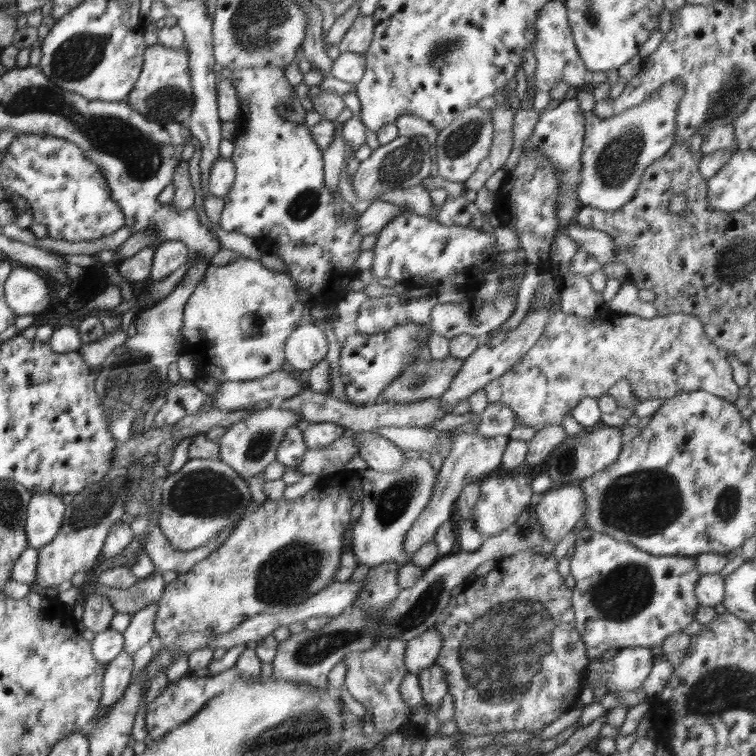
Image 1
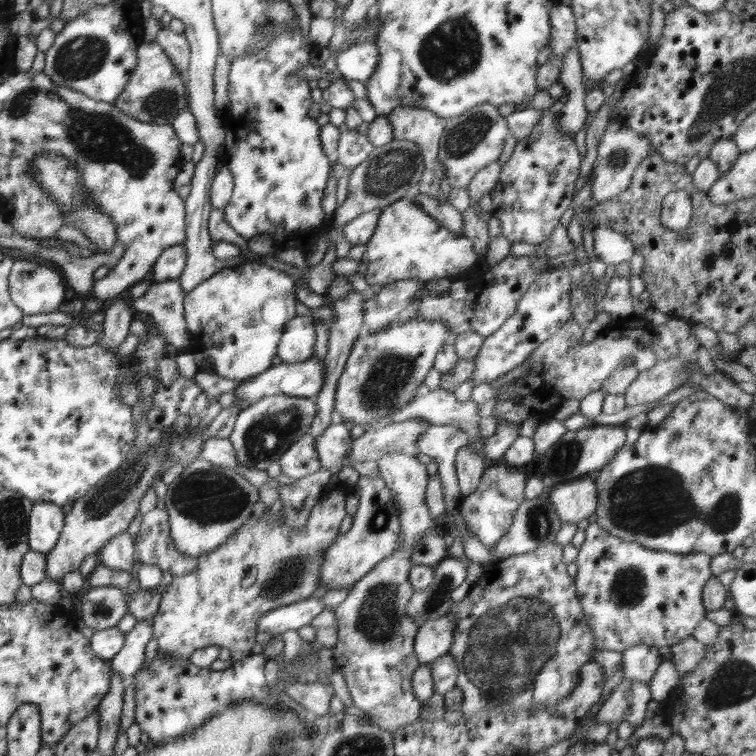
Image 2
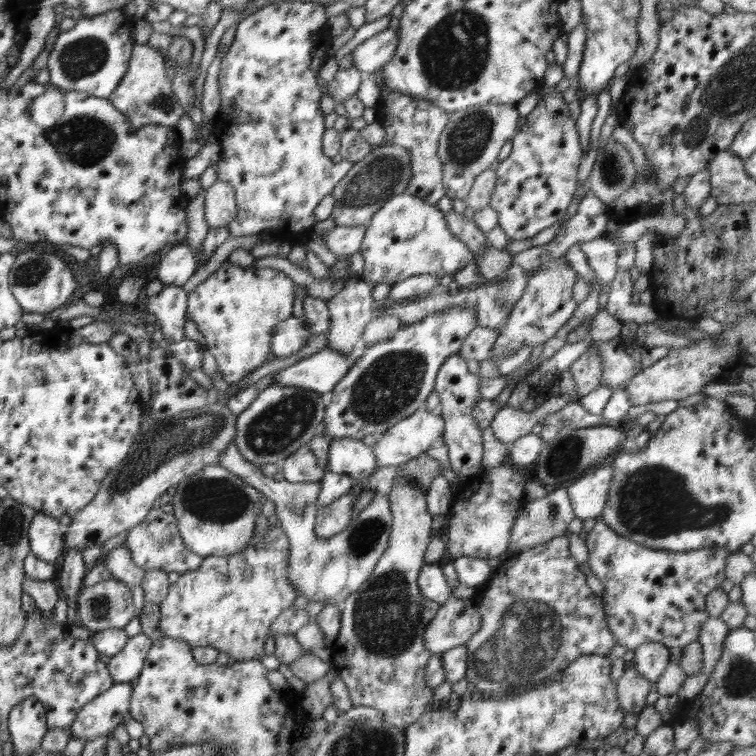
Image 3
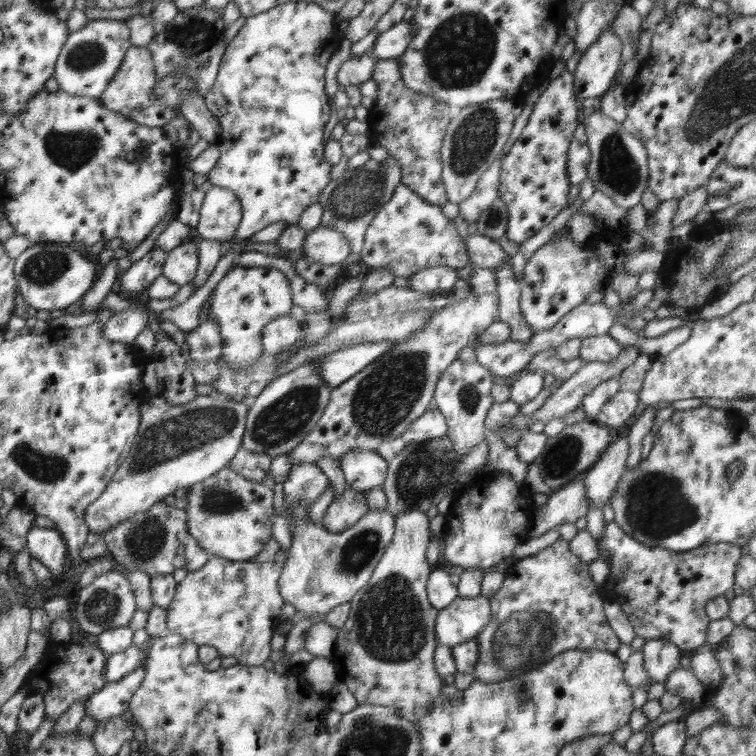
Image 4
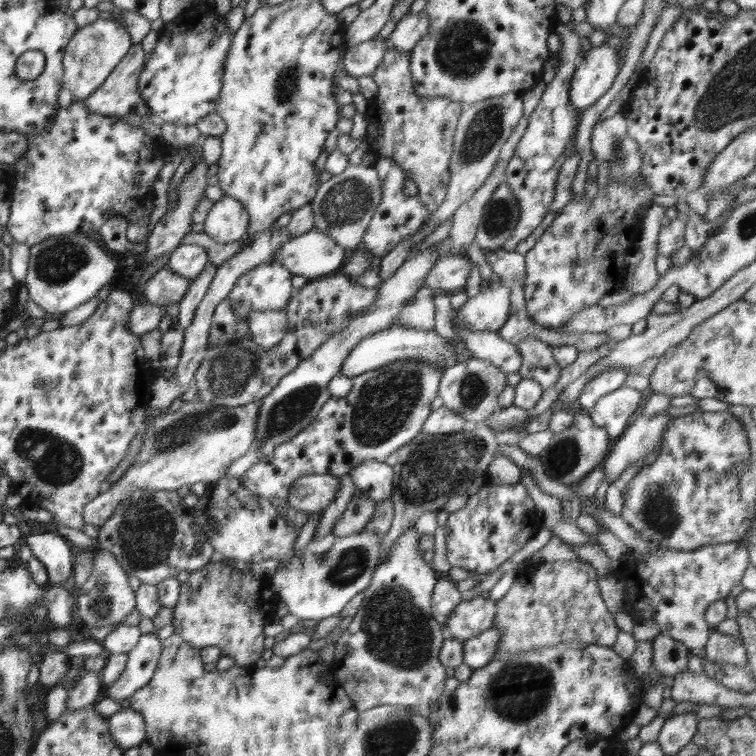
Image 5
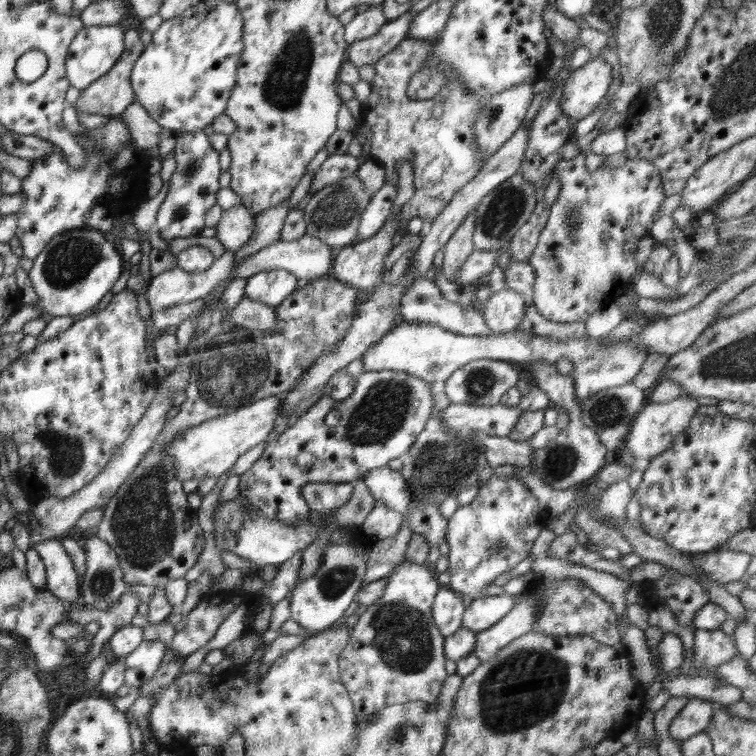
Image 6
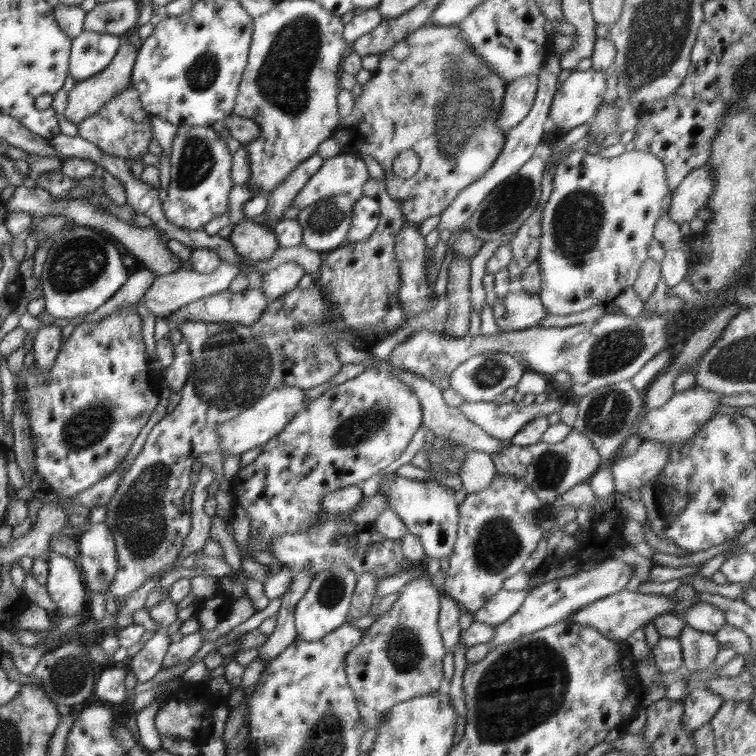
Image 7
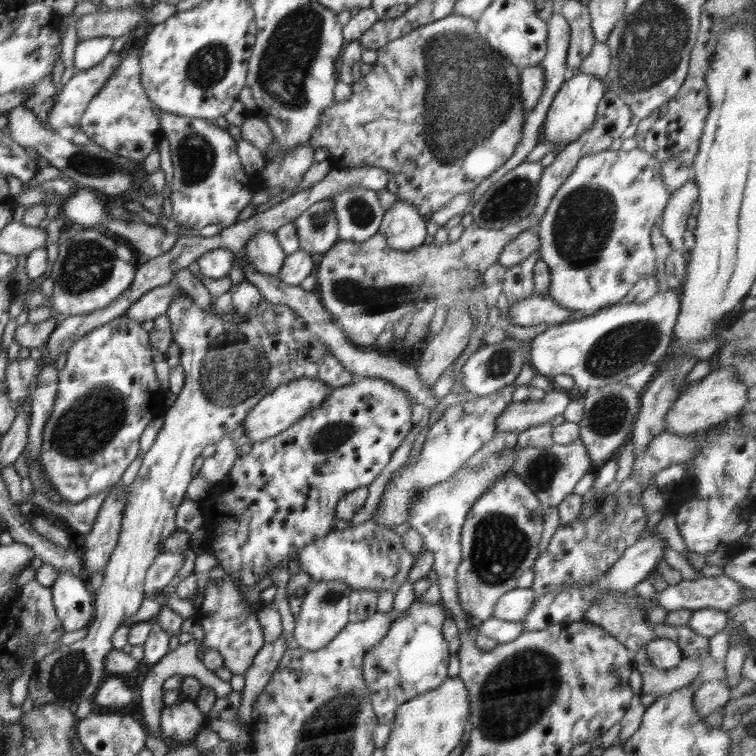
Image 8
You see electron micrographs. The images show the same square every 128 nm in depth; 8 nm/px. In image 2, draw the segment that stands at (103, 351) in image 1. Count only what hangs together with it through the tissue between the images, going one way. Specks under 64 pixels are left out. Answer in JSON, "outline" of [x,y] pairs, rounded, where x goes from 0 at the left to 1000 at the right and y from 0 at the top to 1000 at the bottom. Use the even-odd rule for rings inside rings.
{"outline":[[[161,389],[139,411],[138,425],[131,430],[132,444],[126,452],[132,460],[153,466],[156,458],[169,447],[175,425],[173,399]]]}

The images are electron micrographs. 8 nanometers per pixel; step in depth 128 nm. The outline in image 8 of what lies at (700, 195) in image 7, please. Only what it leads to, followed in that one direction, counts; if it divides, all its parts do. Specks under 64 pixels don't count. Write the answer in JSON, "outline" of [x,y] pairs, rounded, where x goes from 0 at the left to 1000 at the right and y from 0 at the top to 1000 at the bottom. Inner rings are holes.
{"outline":[[[917,235],[909,238],[885,261],[874,286],[874,307],[881,312],[892,332],[909,335],[909,328],[903,323],[902,310],[909,304],[910,288],[914,286],[913,280],[923,261],[923,245]]]}

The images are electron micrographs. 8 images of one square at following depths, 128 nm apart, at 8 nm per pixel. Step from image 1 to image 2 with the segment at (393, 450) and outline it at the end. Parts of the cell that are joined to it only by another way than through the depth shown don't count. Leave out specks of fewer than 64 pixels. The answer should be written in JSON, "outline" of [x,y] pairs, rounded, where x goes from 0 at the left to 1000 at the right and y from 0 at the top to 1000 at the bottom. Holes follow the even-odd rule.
{"outline":[[[517,598],[504,603],[499,615],[521,656],[533,718],[519,735],[501,743],[467,772],[456,795],[444,802],[447,849],[439,858],[439,868],[443,886],[456,897],[466,931],[488,946],[491,958],[520,970],[553,951],[558,935],[544,906],[545,893],[557,880],[548,865],[549,841],[556,828],[536,807],[549,782],[541,771],[542,751],[548,747],[544,730],[548,718],[556,717],[562,704],[571,698],[571,687],[563,667],[567,630],[561,612],[549,603]]]}

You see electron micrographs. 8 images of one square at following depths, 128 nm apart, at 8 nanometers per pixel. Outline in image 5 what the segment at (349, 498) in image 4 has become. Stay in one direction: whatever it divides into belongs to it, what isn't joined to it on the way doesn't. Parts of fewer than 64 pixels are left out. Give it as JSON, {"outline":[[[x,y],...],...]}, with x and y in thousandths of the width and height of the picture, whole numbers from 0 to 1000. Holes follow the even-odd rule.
{"outline":[[[485,656],[464,660],[455,680],[440,693],[438,705],[448,710],[475,705],[491,689],[495,681],[495,667],[496,663]]]}

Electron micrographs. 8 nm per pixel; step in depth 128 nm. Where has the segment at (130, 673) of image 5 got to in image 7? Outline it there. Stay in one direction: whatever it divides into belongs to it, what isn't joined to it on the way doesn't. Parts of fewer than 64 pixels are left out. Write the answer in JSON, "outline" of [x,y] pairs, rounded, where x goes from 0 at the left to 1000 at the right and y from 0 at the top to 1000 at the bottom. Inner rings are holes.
{"outline":[[[212,831],[188,854],[180,868],[168,872],[168,886],[175,888],[183,902],[196,902],[213,885],[218,865],[226,852],[220,831]]]}

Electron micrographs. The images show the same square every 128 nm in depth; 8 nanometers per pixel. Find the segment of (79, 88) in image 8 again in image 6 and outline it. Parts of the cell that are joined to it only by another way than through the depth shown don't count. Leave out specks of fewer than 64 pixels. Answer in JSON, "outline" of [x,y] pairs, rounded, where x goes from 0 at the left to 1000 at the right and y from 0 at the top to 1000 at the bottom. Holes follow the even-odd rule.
{"outline":[[[165,34],[163,42],[165,62],[161,74],[159,74],[153,85],[138,101],[126,106],[116,116],[108,118],[101,134],[101,146],[104,148],[148,155],[161,151],[169,140],[180,135],[179,124],[173,115],[173,95],[177,83],[188,71],[192,61],[185,53],[185,42],[177,34]]]}

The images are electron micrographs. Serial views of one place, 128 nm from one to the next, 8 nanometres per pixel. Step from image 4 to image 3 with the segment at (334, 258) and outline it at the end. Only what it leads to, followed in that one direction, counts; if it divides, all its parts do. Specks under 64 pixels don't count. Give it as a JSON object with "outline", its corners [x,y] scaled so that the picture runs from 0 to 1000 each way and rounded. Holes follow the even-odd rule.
{"outline":[[[444,298],[437,306],[426,311],[426,316],[431,320],[431,325],[437,333],[440,333],[444,341],[451,336],[463,339],[468,333],[476,331],[484,299],[471,298],[467,300],[456,300]]]}

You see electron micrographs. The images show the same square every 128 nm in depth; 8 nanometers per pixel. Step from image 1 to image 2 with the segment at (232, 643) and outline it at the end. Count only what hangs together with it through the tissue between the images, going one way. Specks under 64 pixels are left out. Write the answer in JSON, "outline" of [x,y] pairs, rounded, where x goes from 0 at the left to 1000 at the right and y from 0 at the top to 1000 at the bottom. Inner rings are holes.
{"outline":[[[407,790],[405,794],[372,802],[341,819],[340,836],[354,836],[362,841],[378,835],[390,835],[409,827],[413,819],[431,804],[434,803],[426,798],[423,790]]]}

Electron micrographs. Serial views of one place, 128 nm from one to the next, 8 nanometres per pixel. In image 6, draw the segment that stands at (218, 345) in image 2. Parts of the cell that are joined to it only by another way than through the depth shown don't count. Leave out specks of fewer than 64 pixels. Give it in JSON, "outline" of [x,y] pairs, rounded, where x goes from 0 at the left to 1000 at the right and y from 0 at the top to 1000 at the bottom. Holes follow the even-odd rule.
{"outline":[[[378,356],[348,357],[325,369],[323,389],[362,407],[393,382],[393,370]]]}

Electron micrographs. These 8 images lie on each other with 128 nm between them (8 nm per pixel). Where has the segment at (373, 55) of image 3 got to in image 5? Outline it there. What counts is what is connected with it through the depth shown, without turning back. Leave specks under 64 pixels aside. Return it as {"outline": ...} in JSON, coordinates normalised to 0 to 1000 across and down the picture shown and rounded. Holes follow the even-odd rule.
{"outline":[[[560,13],[541,17],[524,32],[521,42],[513,48],[512,58],[521,66],[545,66],[554,53],[569,42],[569,22]]]}

